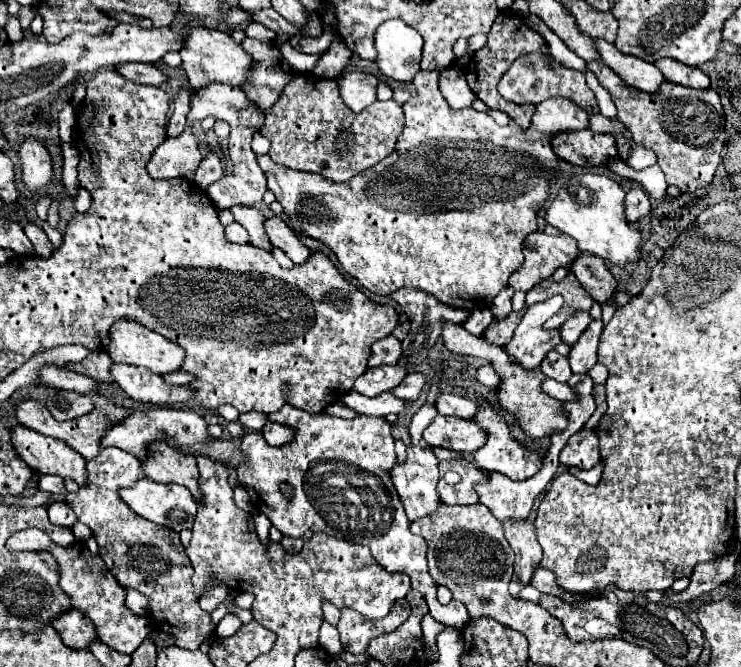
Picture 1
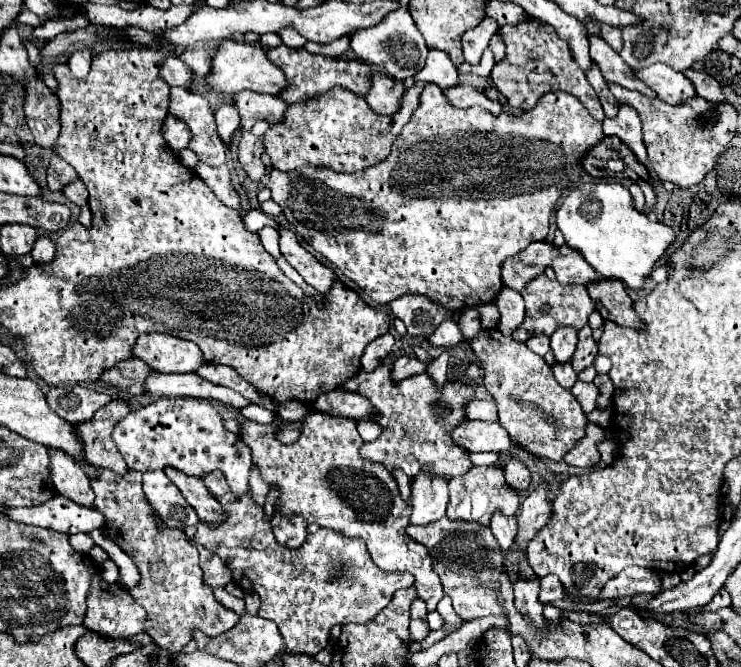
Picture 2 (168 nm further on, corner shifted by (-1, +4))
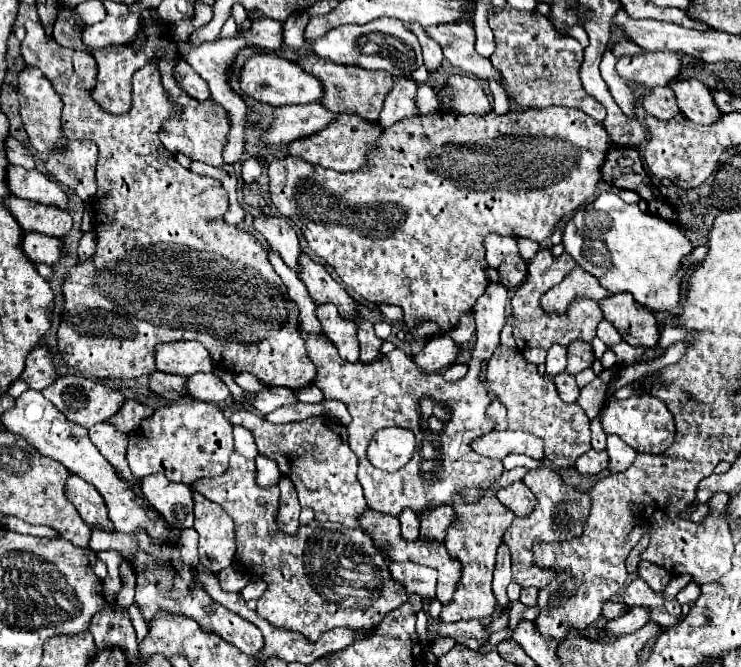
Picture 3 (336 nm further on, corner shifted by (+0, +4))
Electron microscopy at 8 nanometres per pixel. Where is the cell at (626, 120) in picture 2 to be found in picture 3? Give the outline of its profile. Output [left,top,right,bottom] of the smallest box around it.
[600,50,634,116]

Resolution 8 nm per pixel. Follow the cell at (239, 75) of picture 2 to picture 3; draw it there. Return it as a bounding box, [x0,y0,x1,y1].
[240,52,322,106]

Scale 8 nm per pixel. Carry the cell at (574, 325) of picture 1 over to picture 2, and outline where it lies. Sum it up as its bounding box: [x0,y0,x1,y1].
[551,328,577,362]

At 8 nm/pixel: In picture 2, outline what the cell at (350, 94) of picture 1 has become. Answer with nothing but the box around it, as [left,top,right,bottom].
[363,72,405,116]

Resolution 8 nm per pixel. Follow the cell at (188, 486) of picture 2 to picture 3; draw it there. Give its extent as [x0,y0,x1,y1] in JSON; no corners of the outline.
[194,492,236,574]

